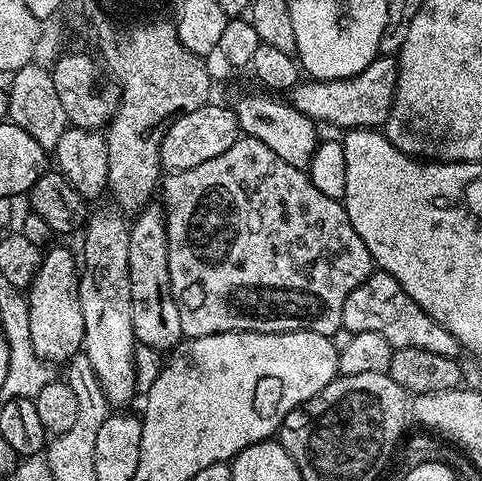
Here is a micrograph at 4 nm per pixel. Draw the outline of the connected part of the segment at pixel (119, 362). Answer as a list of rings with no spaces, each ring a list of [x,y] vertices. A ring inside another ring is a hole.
[[[108,208],[97,209],[94,213],[92,210],[83,226],[85,242],[81,253],[79,249],[79,303],[83,307],[85,324],[83,351],[109,405],[125,407],[133,392],[139,389],[129,282],[130,222],[116,208]]]

